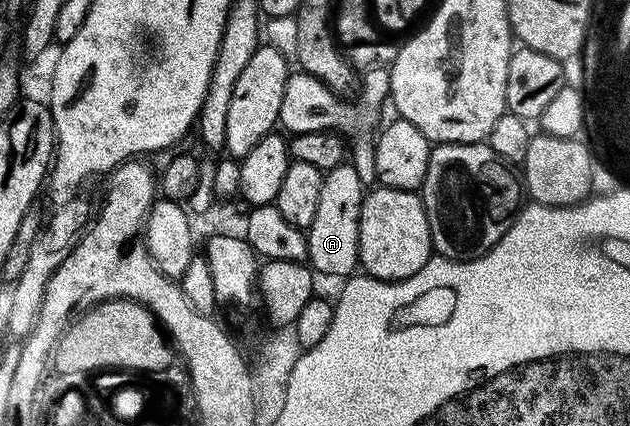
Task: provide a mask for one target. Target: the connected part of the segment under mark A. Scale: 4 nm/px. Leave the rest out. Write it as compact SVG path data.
M344 161L326 172L321 185L321 198L317 205L317 217L313 217L313 225L306 228L307 257L306 262L312 271L323 275L343 275L347 277L359 267L359 218L365 194L365 185L350 162Z

